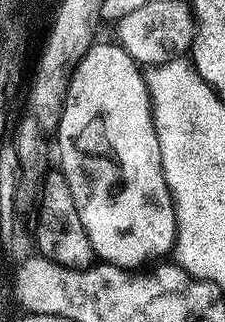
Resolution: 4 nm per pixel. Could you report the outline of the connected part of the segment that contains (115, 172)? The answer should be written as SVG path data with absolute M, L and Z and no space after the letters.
M92 45L71 73L57 130L57 169L65 175L69 191L73 191L73 203L77 203L77 215L81 215L85 235L89 235L92 254L100 262L132 271L166 258L163 256L174 250L177 238L175 201L162 167L151 95L144 74L139 62L134 61L122 45Z

